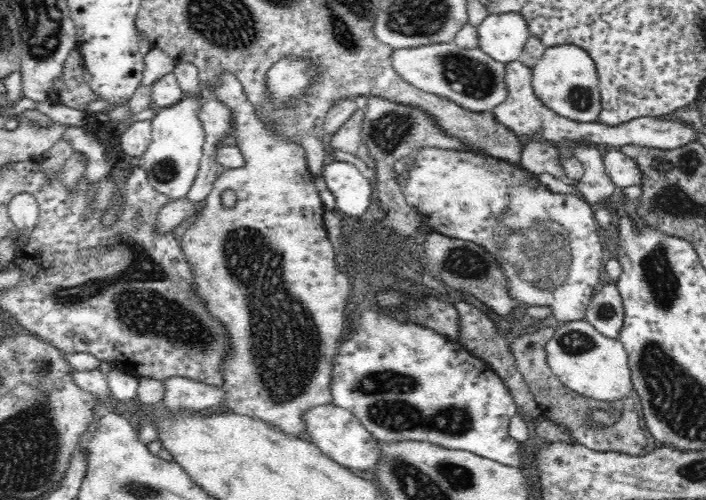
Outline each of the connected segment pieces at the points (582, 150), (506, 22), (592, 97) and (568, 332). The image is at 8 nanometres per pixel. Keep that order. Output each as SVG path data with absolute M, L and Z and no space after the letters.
M580 144L574 146L574 157L583 164L583 176L578 184L578 195L588 203L607 207L609 198L614 194L614 184L602 170L600 152L595 146Z
M516 13L488 14L476 32L477 47L504 65L519 61L530 36L528 23Z
M572 45L546 48L531 74L532 91L553 113L578 122L596 122L600 118L601 95L596 66L582 48Z
M588 318L565 322L553 329L544 352L547 365L558 380L582 396L619 403L632 390L626 349L618 339L600 334Z

